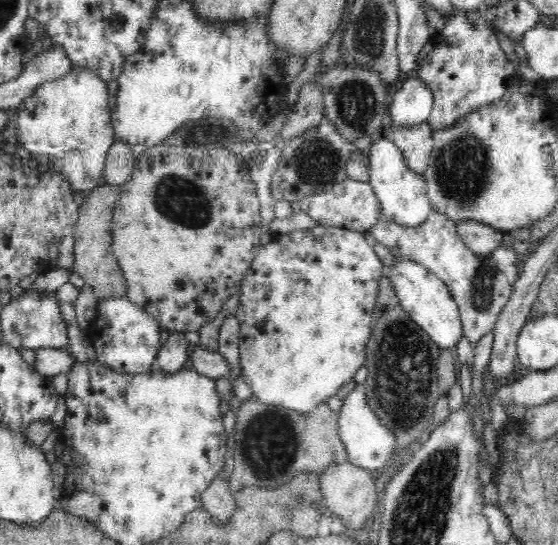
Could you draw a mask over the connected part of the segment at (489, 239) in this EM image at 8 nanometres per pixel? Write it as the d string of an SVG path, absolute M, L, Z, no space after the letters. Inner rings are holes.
M464 220L456 222L456 231L460 239L474 252L485 256L502 246L504 232L484 222Z

